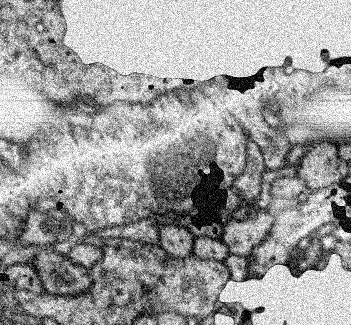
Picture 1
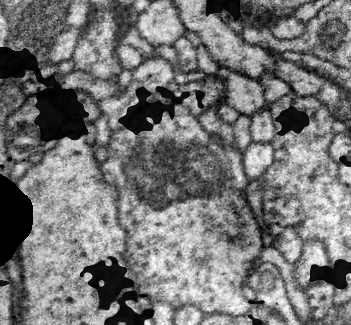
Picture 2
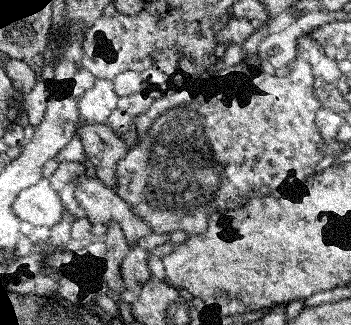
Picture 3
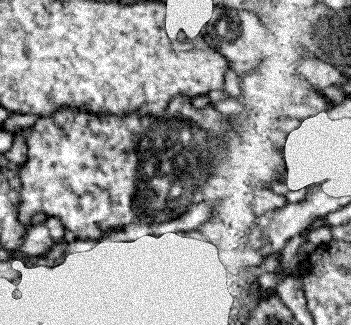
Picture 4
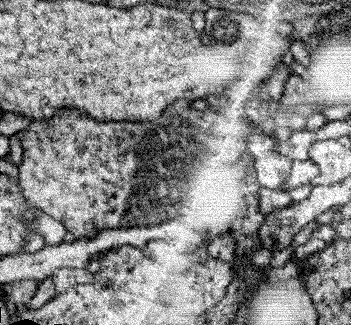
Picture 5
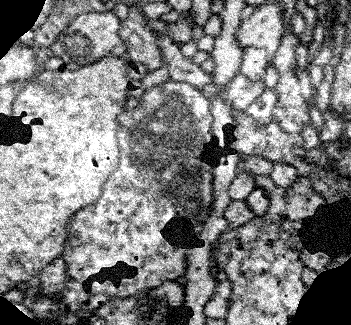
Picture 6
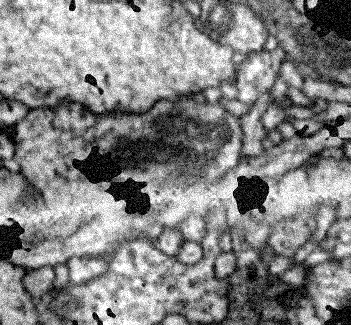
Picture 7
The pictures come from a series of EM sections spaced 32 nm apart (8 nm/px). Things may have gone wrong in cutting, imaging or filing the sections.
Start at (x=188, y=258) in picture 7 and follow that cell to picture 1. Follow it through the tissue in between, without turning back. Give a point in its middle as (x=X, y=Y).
(x=205, y=248)

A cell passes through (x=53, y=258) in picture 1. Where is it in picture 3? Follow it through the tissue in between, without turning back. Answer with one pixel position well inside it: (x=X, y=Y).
(x=250, y=8)

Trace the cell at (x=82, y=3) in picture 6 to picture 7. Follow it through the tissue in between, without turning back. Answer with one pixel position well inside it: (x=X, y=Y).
(x=338, y=44)

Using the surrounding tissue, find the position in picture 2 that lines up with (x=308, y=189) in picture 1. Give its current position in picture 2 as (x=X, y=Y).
(x=186, y=36)

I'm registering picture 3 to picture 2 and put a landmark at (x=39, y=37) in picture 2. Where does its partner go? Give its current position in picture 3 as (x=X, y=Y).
(x=78, y=320)

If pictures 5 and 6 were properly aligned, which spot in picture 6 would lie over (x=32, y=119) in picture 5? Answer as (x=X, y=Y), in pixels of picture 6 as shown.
(x=61, y=257)

